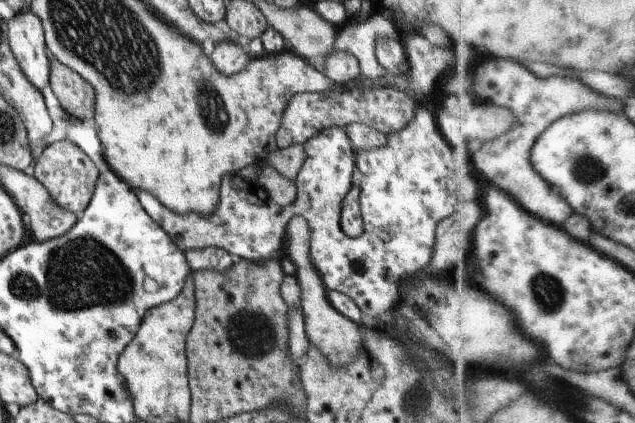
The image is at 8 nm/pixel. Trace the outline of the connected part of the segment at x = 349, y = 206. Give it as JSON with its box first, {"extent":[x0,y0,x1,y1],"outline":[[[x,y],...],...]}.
{"extent":[340,166,364,238],"outline":[[[355,166],[352,174],[352,185],[343,197],[340,225],[343,232],[351,238],[358,237],[364,229],[362,210],[360,209],[360,170]]]}

